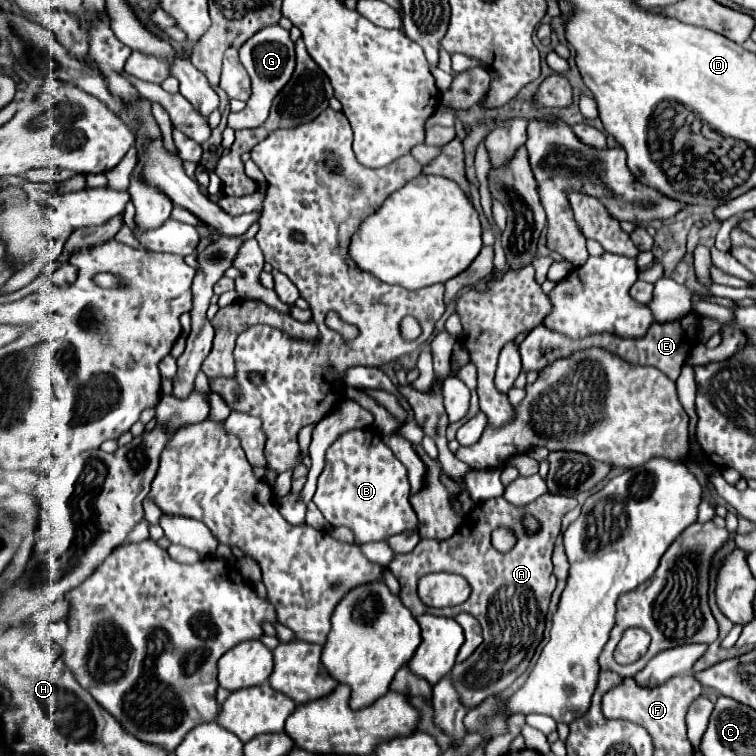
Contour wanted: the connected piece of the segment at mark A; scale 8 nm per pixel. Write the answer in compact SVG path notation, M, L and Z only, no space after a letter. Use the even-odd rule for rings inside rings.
M544 493L536 501L522 507L508 503L502 497L488 499L472 507L452 539L422 539L414 551L406 555L396 555L396 559L388 565L402 585L400 599L414 617L422 613L436 613L454 618L459 612L466 611L480 621L484 629L482 645L464 663L456 663L450 673L466 707L478 707L484 699L502 693L528 669L534 649L542 641L548 603L556 587L556 577L552 573L554 541L560 533L562 517L576 505L576 499L550 493ZM526 513L540 515L542 523L542 529L532 539L528 539L528 535L520 531L522 525L518 525L518 519ZM496 527L516 529L516 545L508 553L496 551L490 543L490 535ZM436 571L460 573L462 577L466 577L472 585L470 599L466 599L462 605L446 609L426 607L416 593L416 583L422 575Z

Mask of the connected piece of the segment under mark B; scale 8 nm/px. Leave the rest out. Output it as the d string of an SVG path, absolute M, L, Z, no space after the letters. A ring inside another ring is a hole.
M354 429L340 435L326 451L326 465L318 477L314 495L316 507L332 527L348 527L354 533L354 543L364 545L370 541L386 541L408 529L416 529L416 513L408 501L410 483L406 467L382 443L374 431Z

